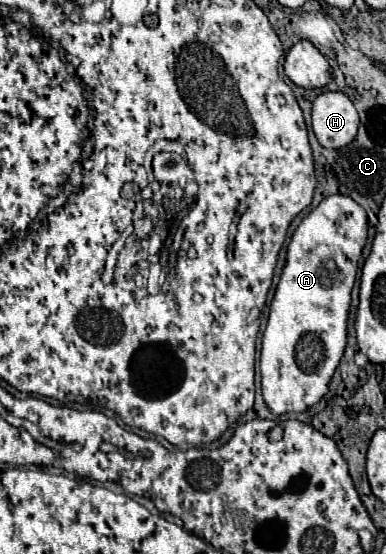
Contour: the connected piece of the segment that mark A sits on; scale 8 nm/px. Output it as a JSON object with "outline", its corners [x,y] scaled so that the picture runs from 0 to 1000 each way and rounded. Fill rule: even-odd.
{"outline":[[[896,352],[845,356],[782,403],[767,410],[746,442],[746,468],[731,489],[715,532],[699,547],[694,587],[679,605],[679,717],[710,753],[756,742],[793,742],[813,735],[850,706],[850,691],[891,641],[902,561],[912,543],[912,518],[927,493],[927,468],[953,435],[953,392],[948,381],[907,363]]]}

